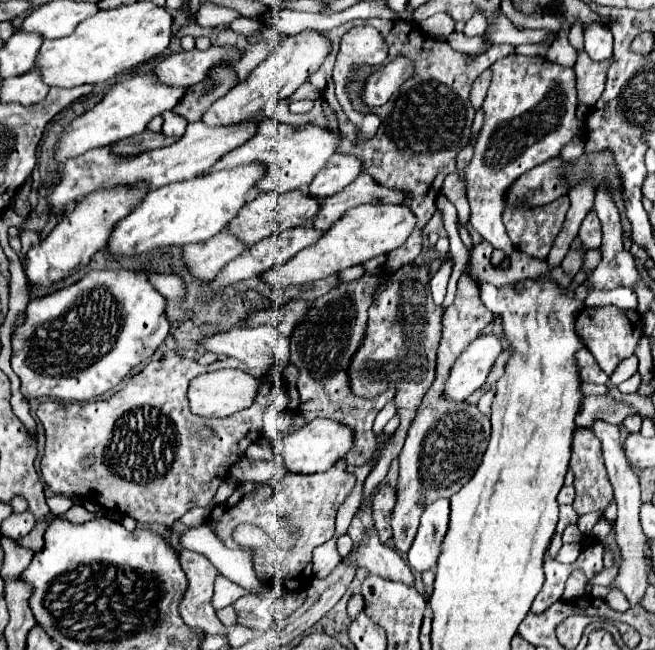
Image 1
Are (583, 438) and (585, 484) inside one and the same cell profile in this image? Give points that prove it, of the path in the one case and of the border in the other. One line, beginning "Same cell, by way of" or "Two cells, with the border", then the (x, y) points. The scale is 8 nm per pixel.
Same cell, by way of (584, 467)

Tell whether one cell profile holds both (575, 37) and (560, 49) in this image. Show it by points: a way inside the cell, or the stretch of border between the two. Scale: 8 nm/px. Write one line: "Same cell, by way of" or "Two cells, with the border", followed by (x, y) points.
Two cells, with the border (570, 28), (568, 41), (578, 52)

